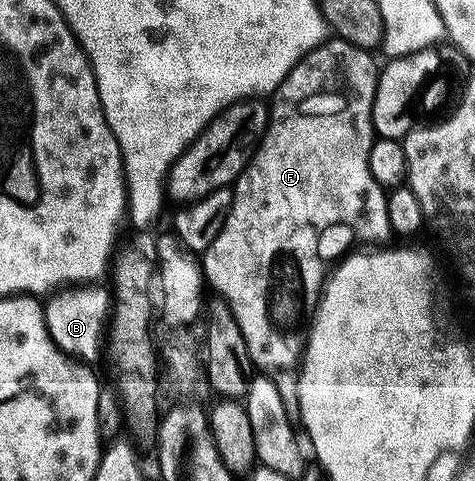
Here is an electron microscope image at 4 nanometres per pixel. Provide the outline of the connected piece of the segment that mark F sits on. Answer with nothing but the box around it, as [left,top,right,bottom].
[201,39,393,370]

